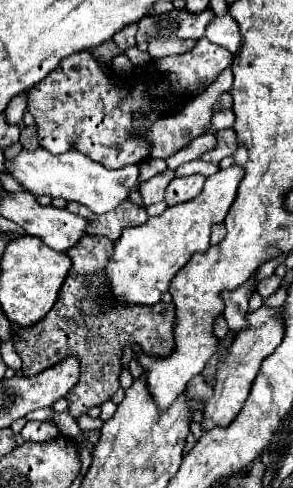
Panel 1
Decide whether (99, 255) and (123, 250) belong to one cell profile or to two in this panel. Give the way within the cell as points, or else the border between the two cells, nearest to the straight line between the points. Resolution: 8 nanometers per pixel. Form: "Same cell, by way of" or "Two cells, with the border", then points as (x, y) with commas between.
Two cells, with the border (115, 242), (114, 254), (110, 261), (108, 261), (105, 270), (105, 274), (109, 279), (112, 297), (118, 303), (132, 305), (155, 305), (160, 301)

